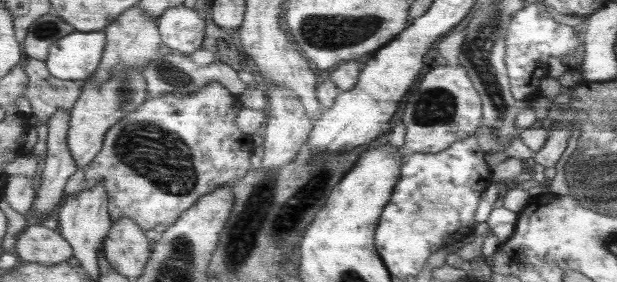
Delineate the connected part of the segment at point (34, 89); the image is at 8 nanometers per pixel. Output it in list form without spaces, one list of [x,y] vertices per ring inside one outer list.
[[[26,56],[21,66],[26,69],[26,73],[30,77],[30,83],[27,86],[24,96],[29,100],[32,109],[31,115],[37,119],[38,125],[36,129],[37,143],[35,143],[35,147],[33,147],[32,154],[35,155],[42,164],[47,158],[47,122],[49,121],[49,117],[55,115],[57,111],[70,111],[77,99],[79,99],[79,95],[81,95],[81,87],[85,85],[85,80],[64,80],[53,77],[53,75],[48,72],[45,61],[33,59],[33,57]]]

